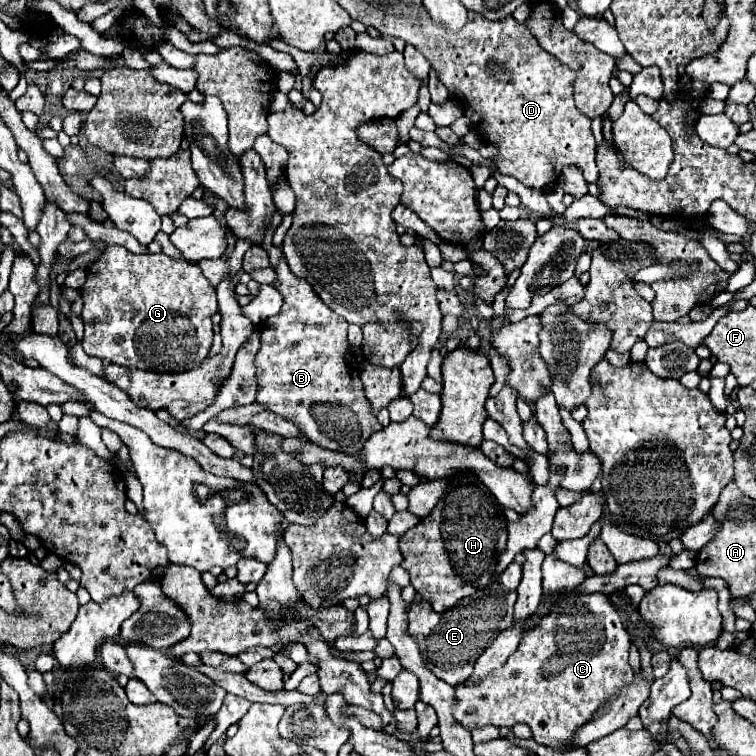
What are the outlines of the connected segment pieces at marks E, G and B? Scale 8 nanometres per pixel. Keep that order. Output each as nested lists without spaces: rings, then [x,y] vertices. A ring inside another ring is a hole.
[[[493,582],[491,588],[483,592],[459,600],[453,608],[441,614],[437,614],[427,600],[417,596],[409,606],[409,634],[417,640],[425,666],[429,666],[429,670],[447,684],[463,684],[473,672],[473,664],[479,654],[497,638],[499,632],[507,630],[515,622],[515,600],[517,594],[505,590],[499,582]]]
[[[107,246],[87,268],[81,298],[85,324],[81,344],[89,356],[173,374],[203,362],[211,348],[211,316],[217,312],[217,298],[197,264],[165,254],[133,254],[123,246]]]
[[[285,260],[275,266],[275,288],[287,296],[277,316],[265,322],[261,348],[255,356],[257,398],[273,414],[289,418],[303,436],[323,448],[357,456],[367,438],[383,426],[369,412],[359,370],[353,366],[347,342],[347,322],[335,314],[311,290],[311,284],[297,278]]]

